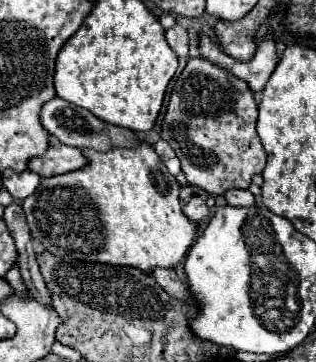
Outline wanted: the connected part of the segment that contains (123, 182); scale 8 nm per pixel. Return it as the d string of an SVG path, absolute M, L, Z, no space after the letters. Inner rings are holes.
M145 143L145 149L113 149L113 153L89 153L89 149L83 149L83 153L89 161L83 169L43 179L37 193L23 201L23 213L33 239L49 253L77 261L137 267L145 273L155 267L175 269L193 245L199 223L183 213L179 181L167 171L153 145Z

